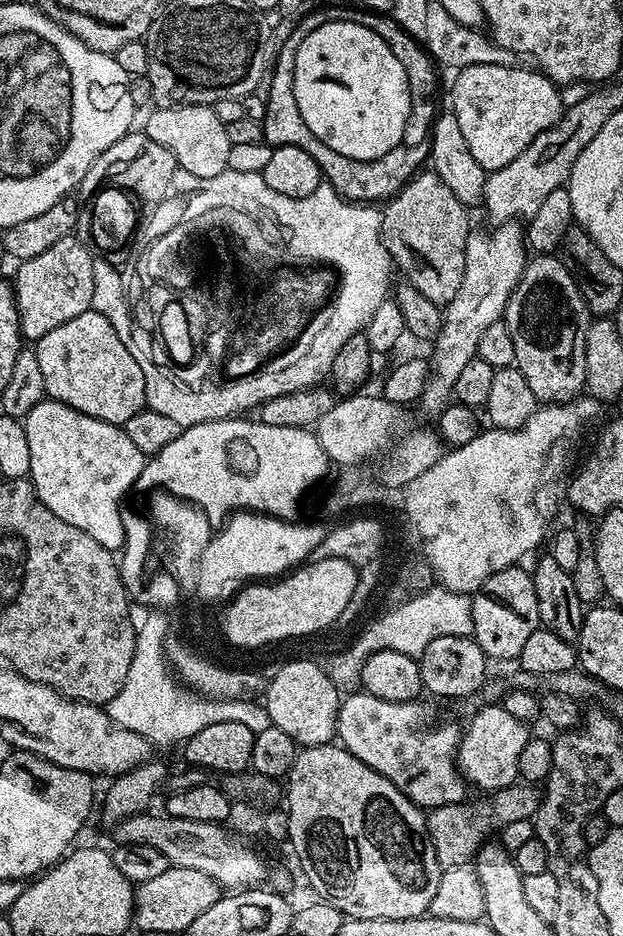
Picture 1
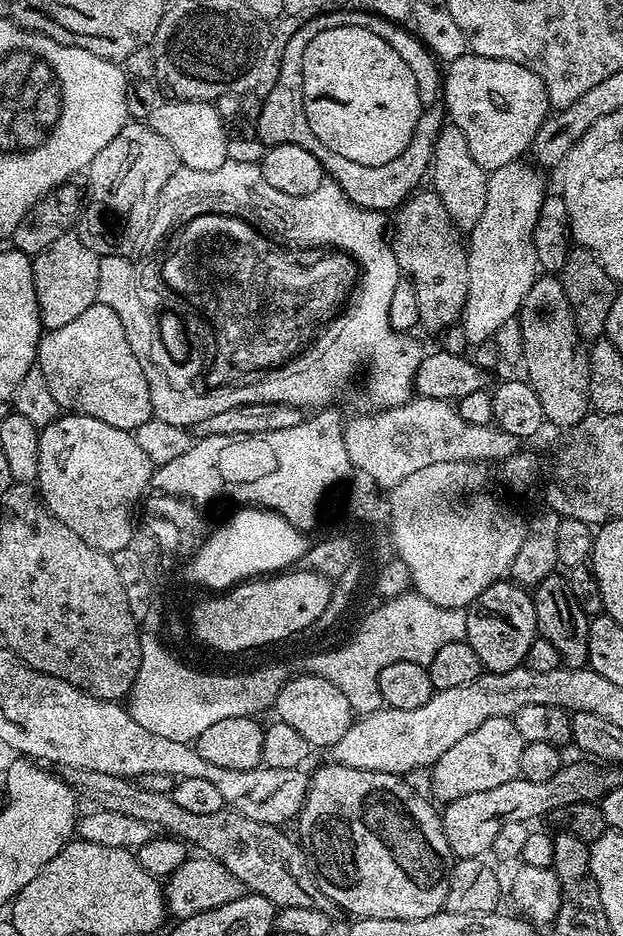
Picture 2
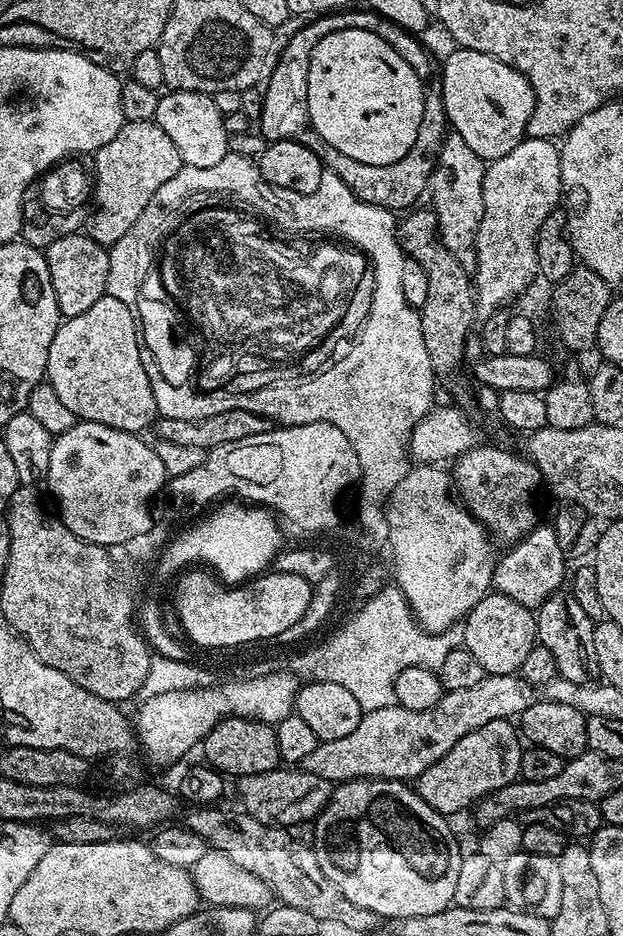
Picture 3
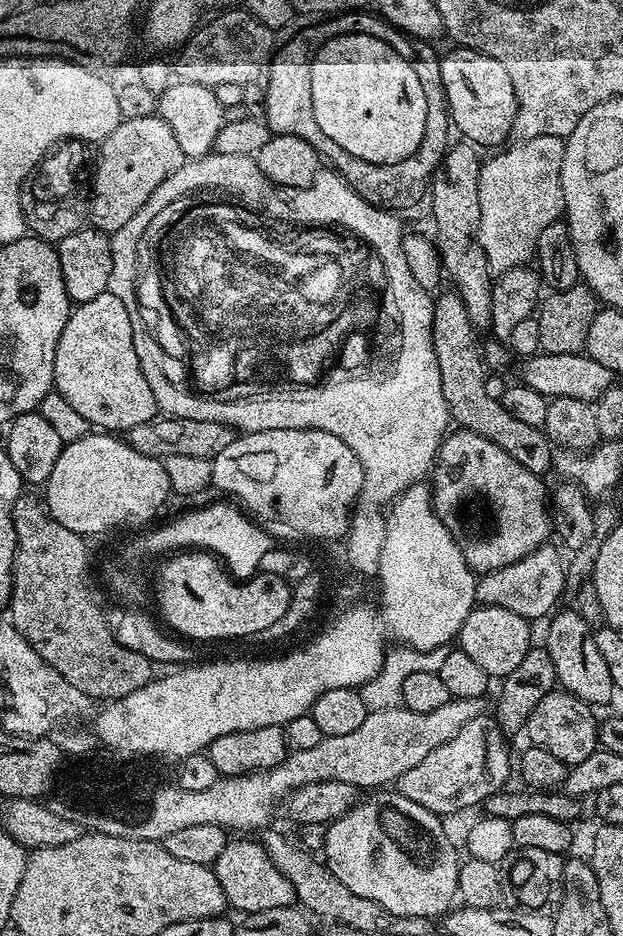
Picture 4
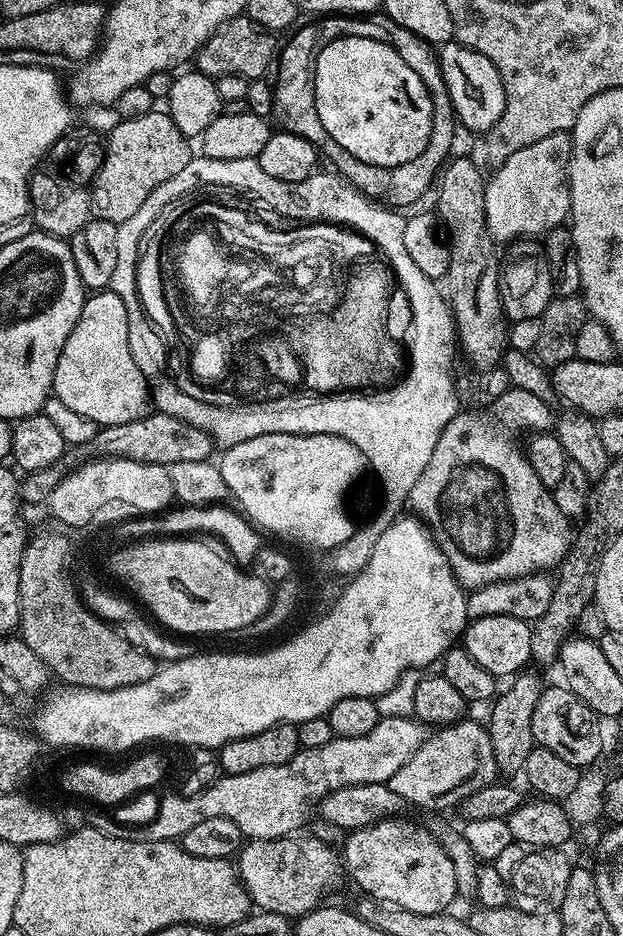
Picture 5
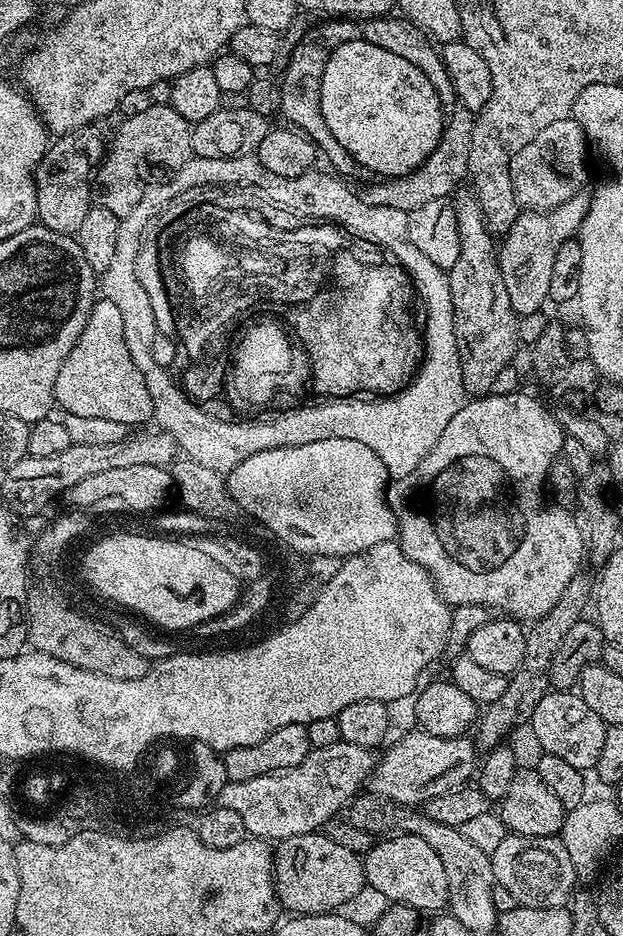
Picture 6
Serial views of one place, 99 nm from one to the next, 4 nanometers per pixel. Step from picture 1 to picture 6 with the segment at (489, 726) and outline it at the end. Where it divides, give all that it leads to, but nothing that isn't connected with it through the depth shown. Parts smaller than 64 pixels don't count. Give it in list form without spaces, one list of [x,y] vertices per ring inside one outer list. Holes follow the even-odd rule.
[[[419,730],[405,732],[399,739],[397,744],[389,743],[383,749],[384,757],[381,755],[372,769],[370,788],[372,784],[371,791],[375,795],[399,804],[423,806],[438,795],[465,787],[471,781],[468,779],[477,775],[478,748],[471,739],[452,736],[447,740]]]

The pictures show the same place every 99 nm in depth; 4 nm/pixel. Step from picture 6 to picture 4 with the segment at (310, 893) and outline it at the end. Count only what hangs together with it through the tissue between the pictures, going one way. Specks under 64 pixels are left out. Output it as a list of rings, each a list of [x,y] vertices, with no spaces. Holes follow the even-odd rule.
[[[229,839],[226,850],[218,854],[214,865],[218,882],[224,891],[225,901],[240,914],[251,914],[275,908],[291,908],[297,903],[296,891],[286,874],[268,856],[263,843],[252,840]]]

